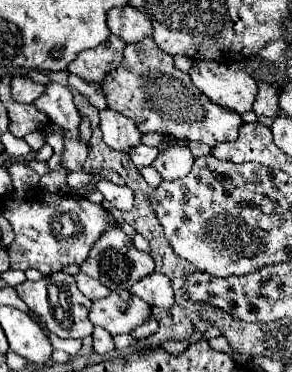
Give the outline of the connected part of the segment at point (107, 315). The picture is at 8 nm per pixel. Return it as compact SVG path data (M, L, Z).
M127 290L111 292L111 296L93 302L89 320L105 328L111 336L131 334L137 326L151 318L151 306Z

